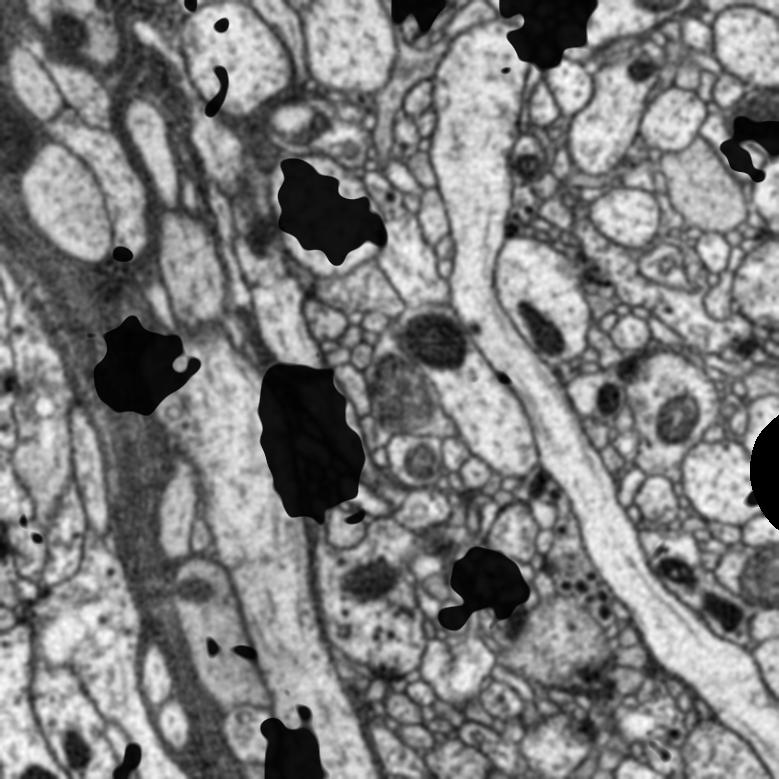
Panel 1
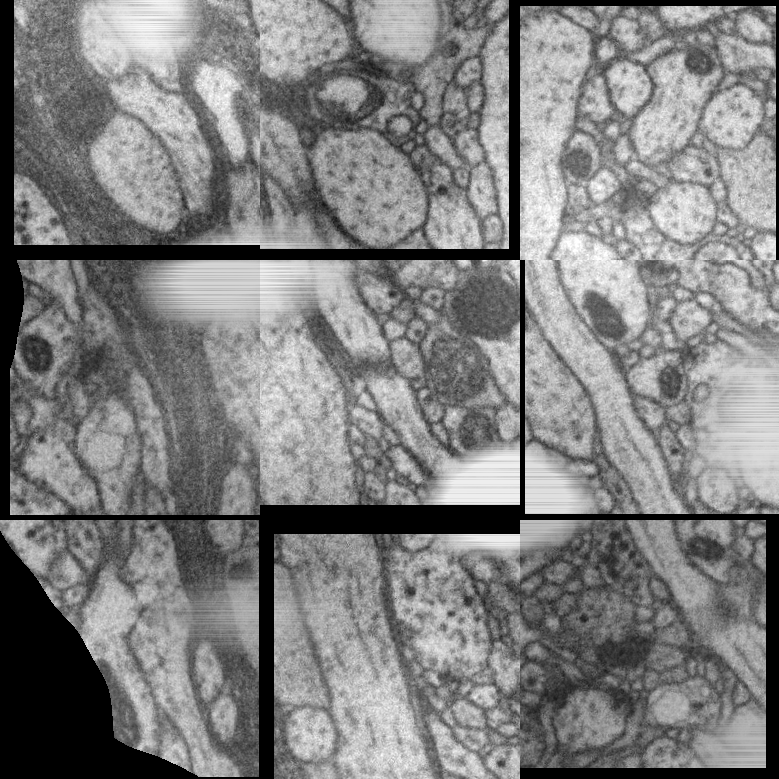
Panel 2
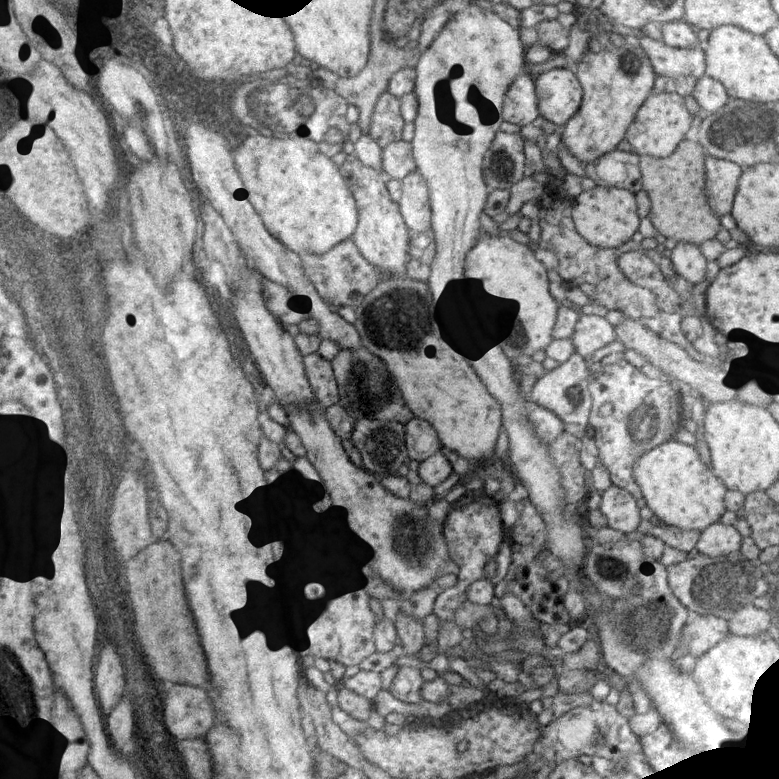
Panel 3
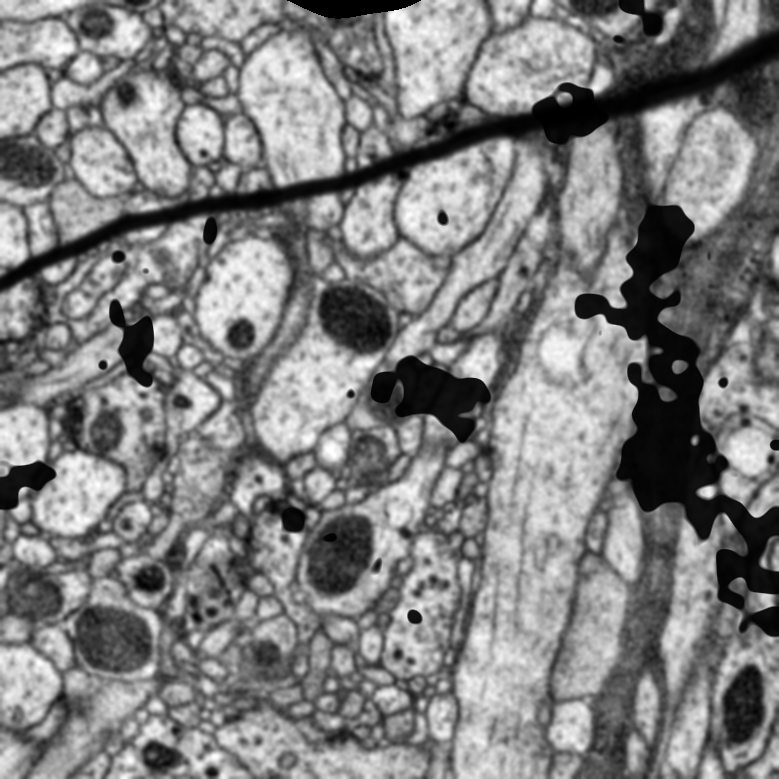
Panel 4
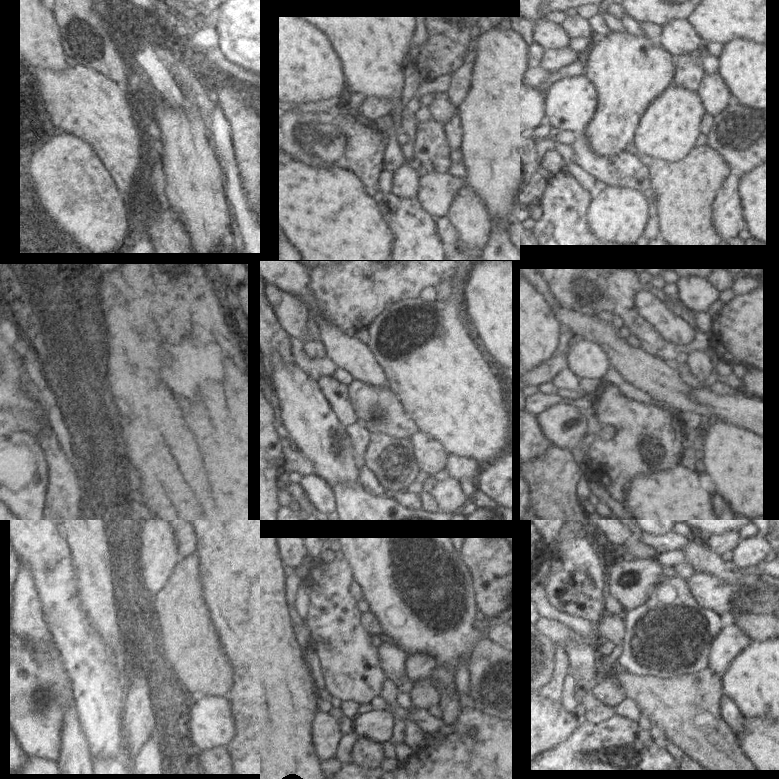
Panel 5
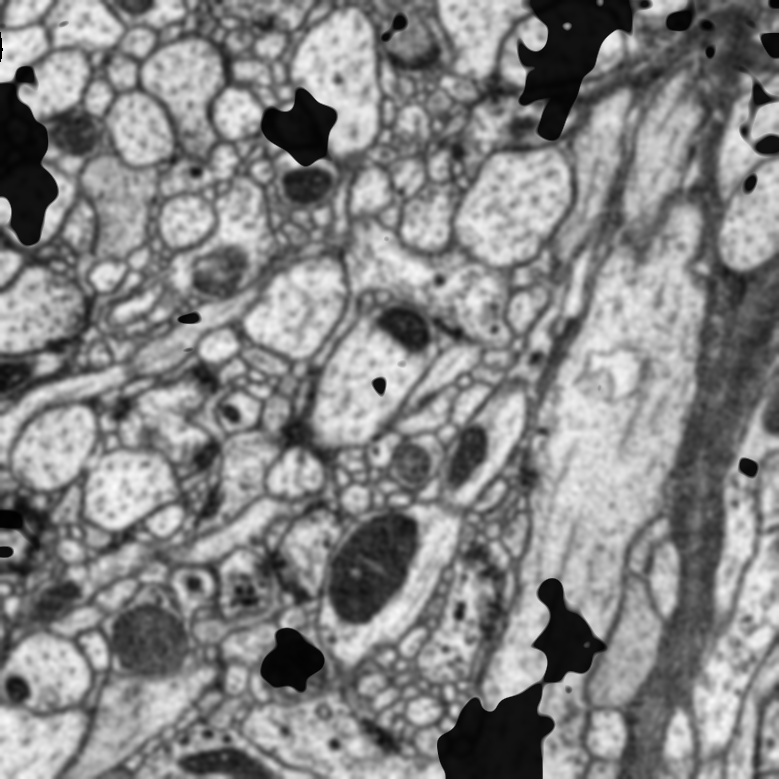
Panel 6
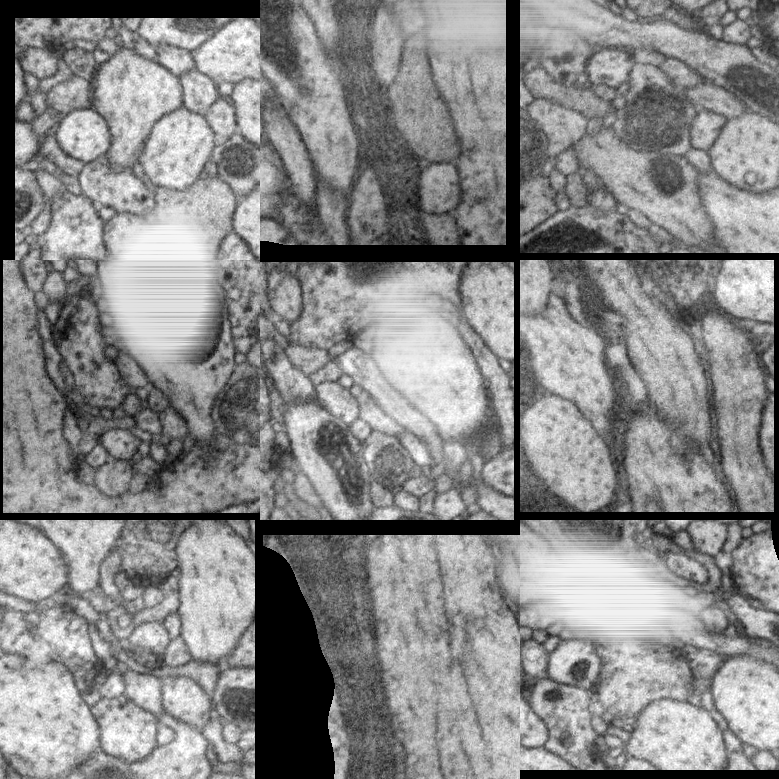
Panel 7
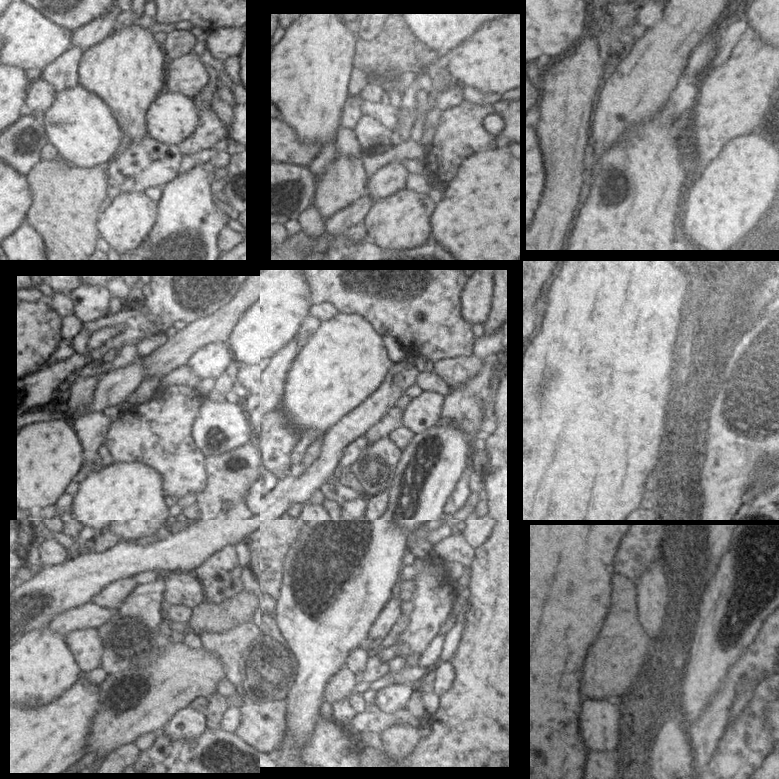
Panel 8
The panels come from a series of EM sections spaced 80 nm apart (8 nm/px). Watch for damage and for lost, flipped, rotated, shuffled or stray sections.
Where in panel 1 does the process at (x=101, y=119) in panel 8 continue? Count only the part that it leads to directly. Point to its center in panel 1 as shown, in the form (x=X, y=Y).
(x=671, y=123)

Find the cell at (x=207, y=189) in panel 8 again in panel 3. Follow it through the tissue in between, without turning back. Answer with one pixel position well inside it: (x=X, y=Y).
(x=578, y=262)

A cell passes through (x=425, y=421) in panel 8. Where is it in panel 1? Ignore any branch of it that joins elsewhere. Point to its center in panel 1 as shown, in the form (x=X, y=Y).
(x=355, y=384)

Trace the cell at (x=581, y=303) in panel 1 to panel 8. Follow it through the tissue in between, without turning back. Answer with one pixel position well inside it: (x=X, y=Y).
(x=260, y=317)

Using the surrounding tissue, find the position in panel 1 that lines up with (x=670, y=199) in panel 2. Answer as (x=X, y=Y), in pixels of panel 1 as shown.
(x=613, y=202)

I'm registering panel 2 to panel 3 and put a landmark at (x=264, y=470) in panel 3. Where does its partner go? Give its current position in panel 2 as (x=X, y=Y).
(x=355, y=458)

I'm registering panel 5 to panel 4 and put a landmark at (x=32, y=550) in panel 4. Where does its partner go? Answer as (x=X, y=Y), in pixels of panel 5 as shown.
(x=754, y=551)

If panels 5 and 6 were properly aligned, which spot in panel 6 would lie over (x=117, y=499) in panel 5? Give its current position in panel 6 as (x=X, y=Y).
(x=682, y=506)

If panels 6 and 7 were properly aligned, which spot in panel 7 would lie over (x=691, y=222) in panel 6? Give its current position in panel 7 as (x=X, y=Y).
(x=643, y=463)

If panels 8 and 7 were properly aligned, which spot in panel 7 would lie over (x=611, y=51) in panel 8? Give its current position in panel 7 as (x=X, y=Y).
(x=687, y=313)

